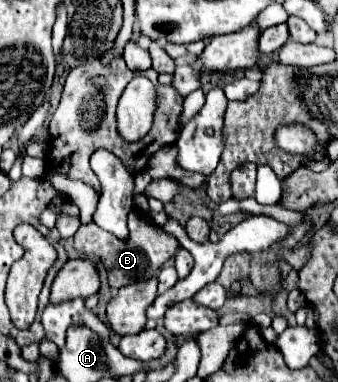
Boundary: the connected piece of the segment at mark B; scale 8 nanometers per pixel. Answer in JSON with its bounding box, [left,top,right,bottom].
[75,208,179,288]

